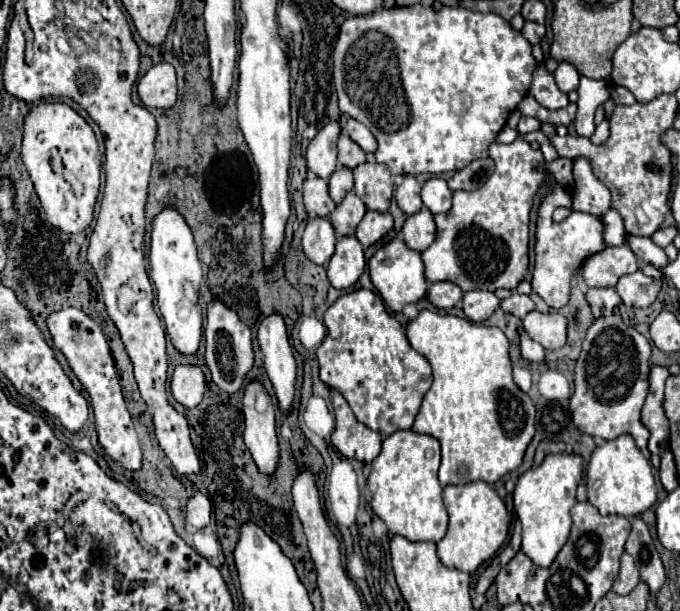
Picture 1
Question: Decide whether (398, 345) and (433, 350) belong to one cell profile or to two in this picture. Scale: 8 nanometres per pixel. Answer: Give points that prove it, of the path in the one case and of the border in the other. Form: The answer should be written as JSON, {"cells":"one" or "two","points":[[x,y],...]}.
{"cells":"two","points":[[405,328],[410,346],[426,357],[426,360],[430,362],[433,374],[432,387],[426,392],[422,400],[420,411],[416,414],[412,428]]}

